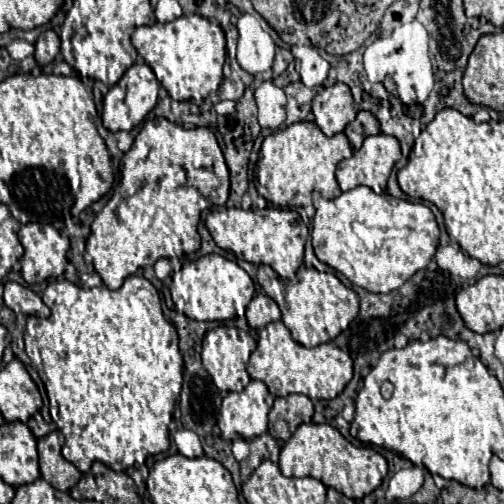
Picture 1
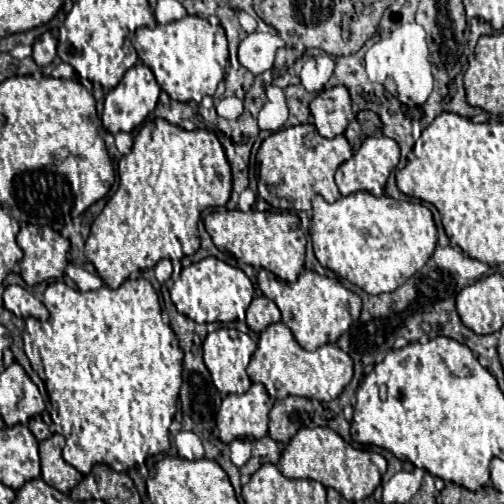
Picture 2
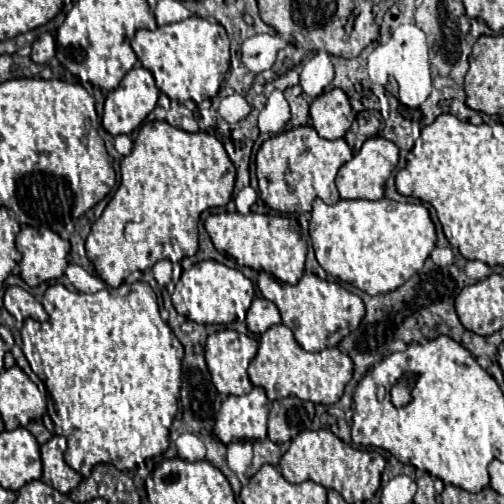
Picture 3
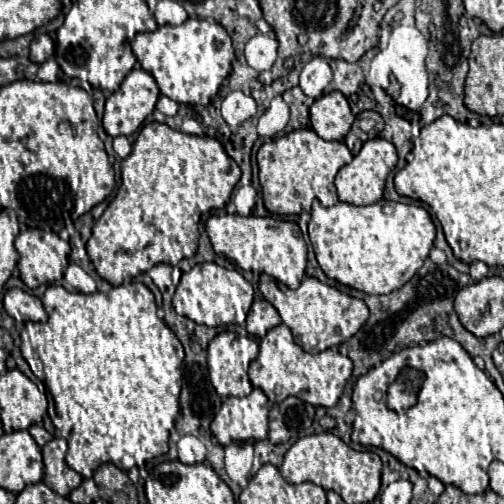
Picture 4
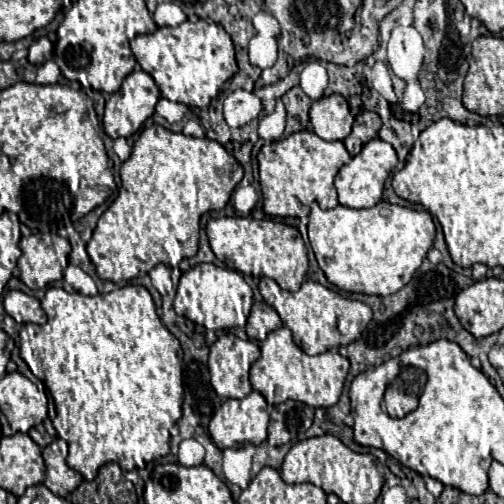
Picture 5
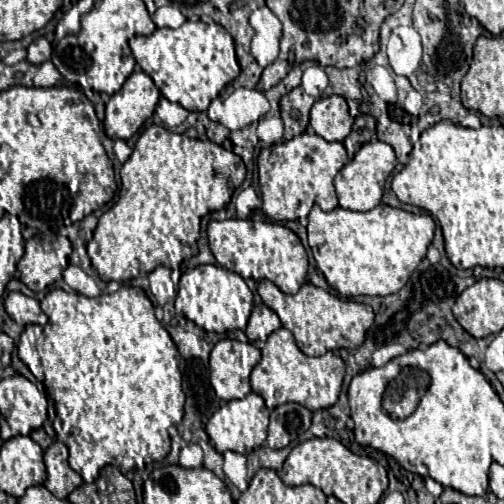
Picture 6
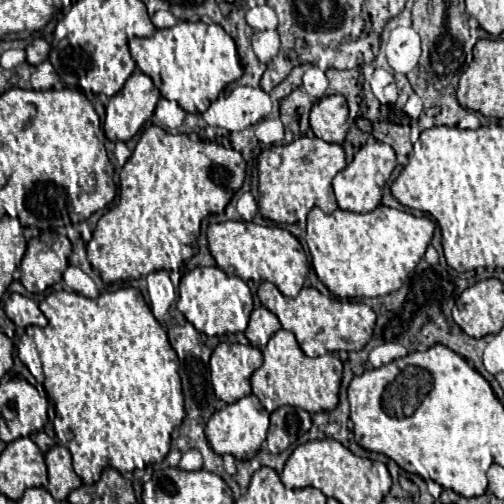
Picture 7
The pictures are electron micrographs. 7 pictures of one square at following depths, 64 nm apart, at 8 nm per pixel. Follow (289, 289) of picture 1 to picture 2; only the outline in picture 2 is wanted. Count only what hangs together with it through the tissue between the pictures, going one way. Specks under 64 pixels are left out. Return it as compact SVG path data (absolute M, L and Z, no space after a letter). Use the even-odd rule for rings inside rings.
M262 268L258 272L258 286L264 296L276 302L282 312L282 322L292 330L298 344L306 350L316 350L318 346L334 344L352 326L352 322L360 318L360 296L342 286L336 278L320 276L312 270L302 270L298 280L290 284Z

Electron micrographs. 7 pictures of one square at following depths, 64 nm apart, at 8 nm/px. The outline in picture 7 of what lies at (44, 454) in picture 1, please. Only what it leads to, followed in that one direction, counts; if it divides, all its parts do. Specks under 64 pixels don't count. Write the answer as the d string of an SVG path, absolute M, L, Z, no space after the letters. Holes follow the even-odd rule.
M56 444L46 452L46 466L48 466L48 492L56 500L66 500L72 490L82 486L82 480L72 470L72 458L66 446Z

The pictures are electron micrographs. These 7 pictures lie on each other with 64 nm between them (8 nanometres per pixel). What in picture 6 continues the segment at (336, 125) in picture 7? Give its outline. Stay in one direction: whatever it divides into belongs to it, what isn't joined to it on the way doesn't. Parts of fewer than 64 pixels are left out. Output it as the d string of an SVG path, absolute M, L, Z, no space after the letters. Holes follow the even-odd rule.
M326 96L314 102L310 110L310 126L318 136L328 142L342 142L354 124L354 118L348 112L348 104L342 96Z

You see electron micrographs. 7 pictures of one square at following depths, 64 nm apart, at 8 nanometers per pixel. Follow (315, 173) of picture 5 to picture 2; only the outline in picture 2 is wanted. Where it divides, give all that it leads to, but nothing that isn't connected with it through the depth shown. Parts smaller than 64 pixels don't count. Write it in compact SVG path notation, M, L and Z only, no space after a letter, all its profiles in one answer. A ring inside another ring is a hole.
M298 124L282 128L268 136L258 150L258 196L278 210L308 210L314 194L322 194L326 202L340 198L334 182L336 168L352 158L352 148L346 136L324 138L314 124Z

